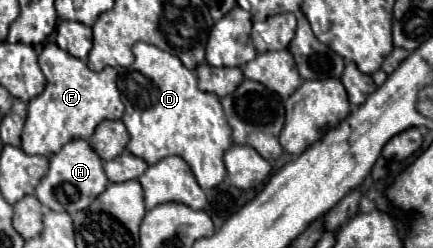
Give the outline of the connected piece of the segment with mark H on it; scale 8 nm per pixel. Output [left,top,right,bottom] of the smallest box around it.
[36,139,108,213]

